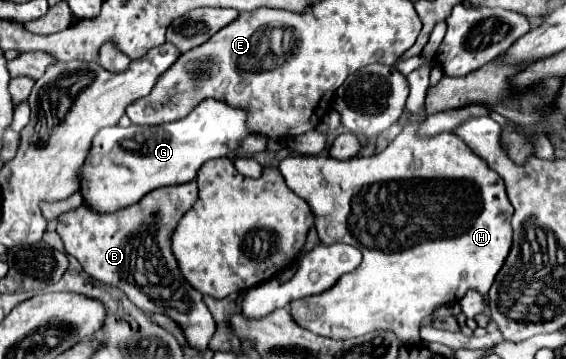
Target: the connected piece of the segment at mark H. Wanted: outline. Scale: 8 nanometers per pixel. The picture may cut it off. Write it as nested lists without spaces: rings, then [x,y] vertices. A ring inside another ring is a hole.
[[[440,21],[420,53],[426,63],[408,75],[410,95],[406,107],[412,111],[412,123],[404,127],[404,131],[390,141],[384,151],[346,161],[324,155],[308,155],[286,157],[280,163],[280,173],[284,175],[288,187],[310,205],[320,243],[332,243],[332,237],[326,233],[326,225],[330,221],[340,221],[346,225],[342,243],[362,251],[360,267],[348,275],[342,275],[332,289],[290,303],[292,319],[316,335],[330,339],[352,339],[372,331],[392,331],[400,343],[420,343],[418,329],[422,321],[428,319],[436,307],[462,299],[468,289],[476,289],[482,295],[488,293],[510,251],[512,205],[506,197],[504,181],[480,157],[476,157],[458,135],[434,135],[430,139],[416,137],[418,125],[426,119],[422,107],[428,89],[430,61],[436,57],[444,33],[446,23]]]

